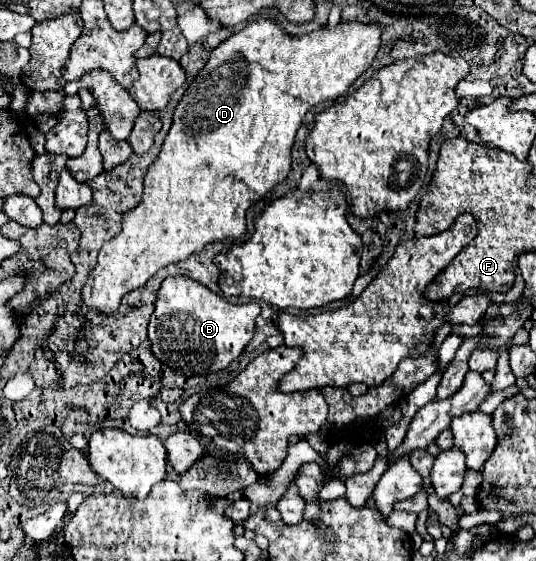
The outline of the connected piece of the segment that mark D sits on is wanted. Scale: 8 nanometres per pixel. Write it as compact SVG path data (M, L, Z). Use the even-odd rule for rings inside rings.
M257 18L255 22L249 22L243 30L239 30L237 34L233 34L231 38L227 38L221 46L217 46L205 68L195 76L195 80L191 82L191 86L187 88L187 92L183 94L181 102L177 104L175 108L175 114L173 114L173 126L161 146L161 152L157 156L157 160L149 166L147 174L145 174L145 190L143 190L143 198L139 202L137 208L125 212L123 216L123 228L117 236L113 236L111 240L107 240L99 252L99 260L97 260L97 266L91 270L83 290L81 290L81 298L83 298L83 304L89 306L89 308L95 308L97 312L101 314L111 314L111 312L117 312L119 310L119 304L121 304L121 298L125 294L129 294L131 290L143 286L157 270L161 268L167 268L171 262L177 264L181 260L187 260L191 254L195 252L201 252L207 244L211 242L219 242L219 240L225 240L225 238L243 238L247 234L247 210L263 200L263 196L267 192L271 192L281 180L287 178L287 174L291 172L291 146L293 146L293 140L295 140L295 134L305 118L305 114L317 106L317 104L323 104L323 102L329 102L329 100L337 100L339 96L345 96L349 92L349 86L371 66L377 50L379 50L379 36L381 36L381 28L377 24L337 24L335 28L321 28L321 30L315 30L311 34L305 34L305 36L289 36L281 30L281 26L277 26L275 22L271 20L265 20L265 18Z

